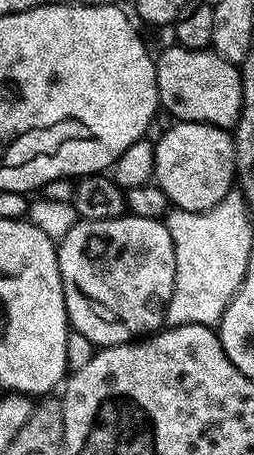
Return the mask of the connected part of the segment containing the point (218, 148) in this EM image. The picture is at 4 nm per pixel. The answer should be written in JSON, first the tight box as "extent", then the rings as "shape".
{"extent":[154,122,236,211],"shape":[[[171,122],[171,127],[154,143],[156,169],[154,179],[167,200],[180,211],[207,211],[212,205],[220,205],[236,183],[234,173],[234,136],[225,127],[207,123]]]}

